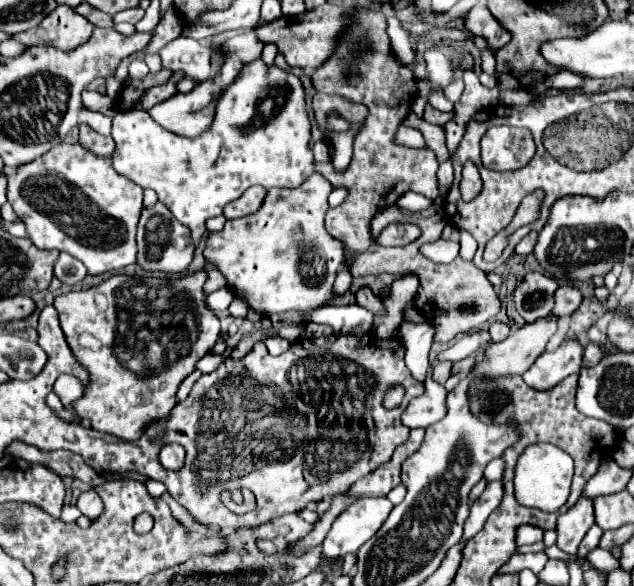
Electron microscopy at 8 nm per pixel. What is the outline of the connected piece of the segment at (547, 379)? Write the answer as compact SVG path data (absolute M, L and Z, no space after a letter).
M566 338L558 350L544 352L530 368L524 372L524 382L531 388L546 391L560 384L566 376L578 372L582 364L584 346L576 338Z

